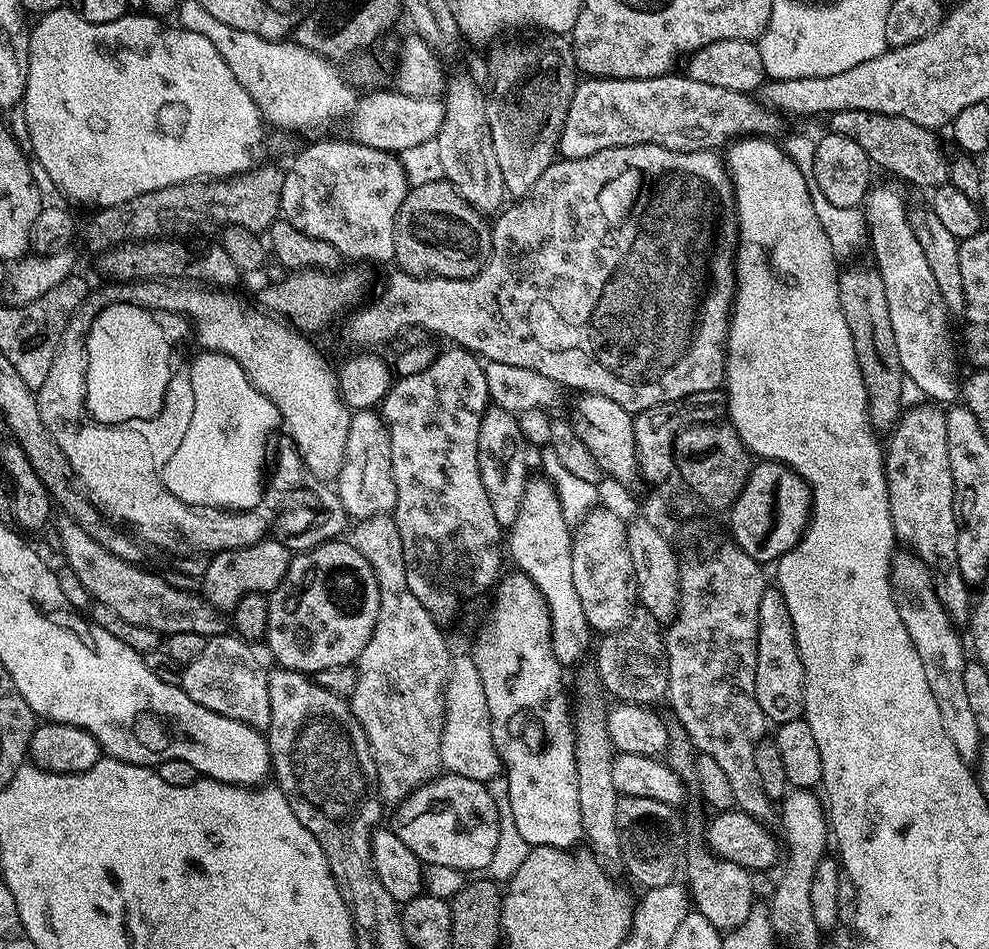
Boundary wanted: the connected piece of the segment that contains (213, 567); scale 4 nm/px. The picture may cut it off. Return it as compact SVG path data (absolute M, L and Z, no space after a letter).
M265 538L245 548L225 548L211 557L209 570L202 579L202 595L209 604L220 609L221 613L231 613L232 608L238 606L242 598L246 598L246 594L275 592L292 565L292 557L293 553L275 538Z

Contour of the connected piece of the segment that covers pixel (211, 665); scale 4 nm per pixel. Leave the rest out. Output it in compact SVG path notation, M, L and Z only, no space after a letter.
M235 634L207 637L202 654L198 654L194 662L183 665L179 685L198 706L206 706L206 710L214 710L214 714L264 730L270 722L268 672L248 648L251 647Z

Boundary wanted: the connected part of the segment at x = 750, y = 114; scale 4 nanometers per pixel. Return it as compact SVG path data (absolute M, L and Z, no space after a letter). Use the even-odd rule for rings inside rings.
M669 74L642 78L641 80L610 80L584 78L577 83L570 106L566 110L566 122L562 126L558 152L565 160L586 158L598 154L598 150L621 148L635 144L653 144L666 150L679 152L703 152L727 145L733 138L750 136L775 137L781 117L763 106L747 92L722 90L722 86L709 86L707 82L694 82L687 74Z

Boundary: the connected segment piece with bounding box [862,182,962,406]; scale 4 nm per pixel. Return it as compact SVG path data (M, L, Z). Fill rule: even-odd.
M891 183L869 187L862 211L868 223L867 243L870 248L872 244L871 259L878 274L882 274L882 287L886 289L890 327L894 329L894 343L898 346L898 362L907 383L911 387L913 384L924 395L921 397L940 406L952 406L961 395L962 384L958 376L956 380L956 348L948 329L950 313L946 302L942 302L930 262L926 262L918 238L914 238L914 226L910 226L908 221L909 201L904 201L901 185Z

